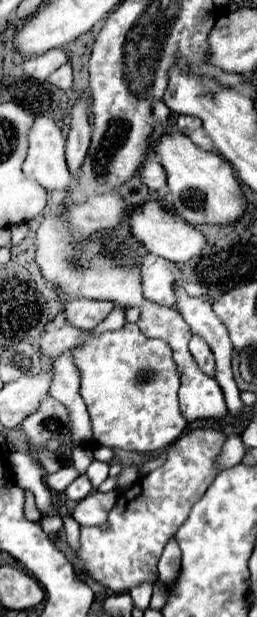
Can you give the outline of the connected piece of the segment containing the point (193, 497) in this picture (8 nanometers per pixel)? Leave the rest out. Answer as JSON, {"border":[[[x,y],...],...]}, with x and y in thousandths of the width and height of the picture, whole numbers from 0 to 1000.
{"border":[[[759,694],[696,707],[650,729],[650,746],[611,762],[541,775],[502,794],[471,797],[424,830],[424,856],[315,853],[307,888],[284,891],[292,924],[377,947],[471,963],[556,943],[611,943],[611,908],[642,882],[720,846],[743,820],[805,797],[860,765],[844,742],[883,703],[844,694]]]}

